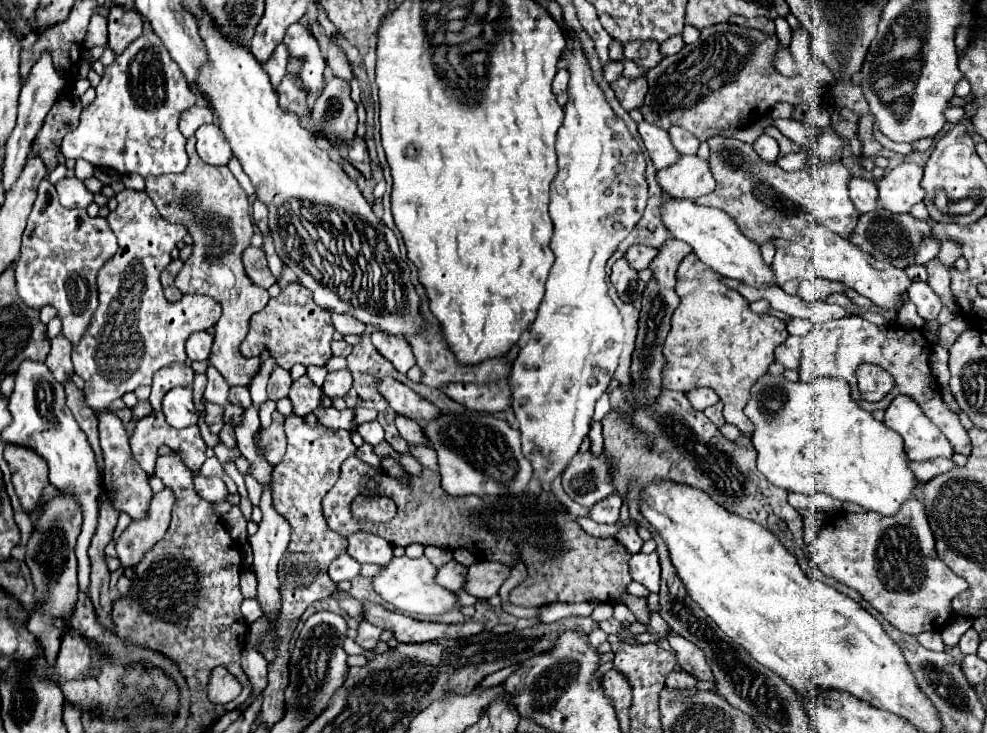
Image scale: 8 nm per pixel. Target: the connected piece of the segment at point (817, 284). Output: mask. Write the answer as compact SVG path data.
M812 278L812 280L804 280L800 282L798 288L798 296L806 302L814 302L814 300L826 300L830 294L834 292L844 292L846 286L844 284L836 284L834 280L824 280L824 278Z

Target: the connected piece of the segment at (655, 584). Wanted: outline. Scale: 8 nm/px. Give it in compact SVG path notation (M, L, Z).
M632 554L630 558L630 576L632 580L644 584L650 592L658 592L660 588L660 564L658 554Z

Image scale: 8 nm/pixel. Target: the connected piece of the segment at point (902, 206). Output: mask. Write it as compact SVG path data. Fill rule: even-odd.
M898 164L878 182L880 206L890 212L910 212L912 206L922 202L924 188L920 186L922 168L918 164Z

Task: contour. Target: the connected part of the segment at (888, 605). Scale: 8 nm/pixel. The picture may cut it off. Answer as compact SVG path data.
M914 498L914 500L907 500L901 506L898 513L890 516L890 518L886 518L886 516L882 516L877 512L862 512L862 514L846 514L846 512L844 512L844 514L838 514L836 520L832 520L832 524L823 526L820 529L816 540L814 540L814 544L810 544L810 548L808 548L808 558L810 565L814 566L816 570L820 570L820 572L824 572L824 574L836 578L838 582L842 582L842 584L846 584L846 586L858 590L858 592L864 596L864 600L868 600L892 626L896 626L900 632L906 632L906 634L912 634L912 636L918 636L920 632L928 632L928 630L930 630L930 632L940 632L940 630L944 628L944 624L952 618L952 600L954 600L958 594L962 594L962 592L968 590L966 580L960 578L960 576L956 576L956 574L954 574L944 562L940 562L940 558L936 556L934 534L932 534L932 530L930 530L930 524L928 524L924 506L922 506L922 502L918 502L916 498Z

